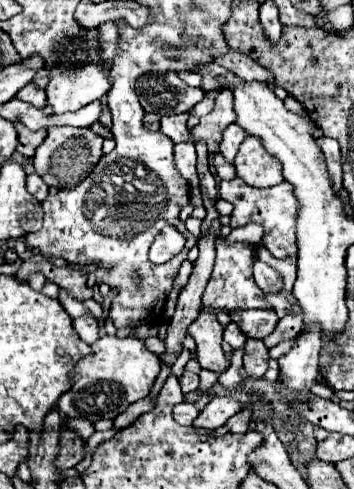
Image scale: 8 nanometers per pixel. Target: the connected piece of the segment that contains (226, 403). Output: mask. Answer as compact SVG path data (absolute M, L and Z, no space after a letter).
M223 396L223 398L213 398L205 410L193 420L195 428L205 428L205 430L217 430L221 426L225 426L225 422L229 420L229 416L233 416L235 412L239 412L239 408L243 408L243 402L237 402L231 396Z

